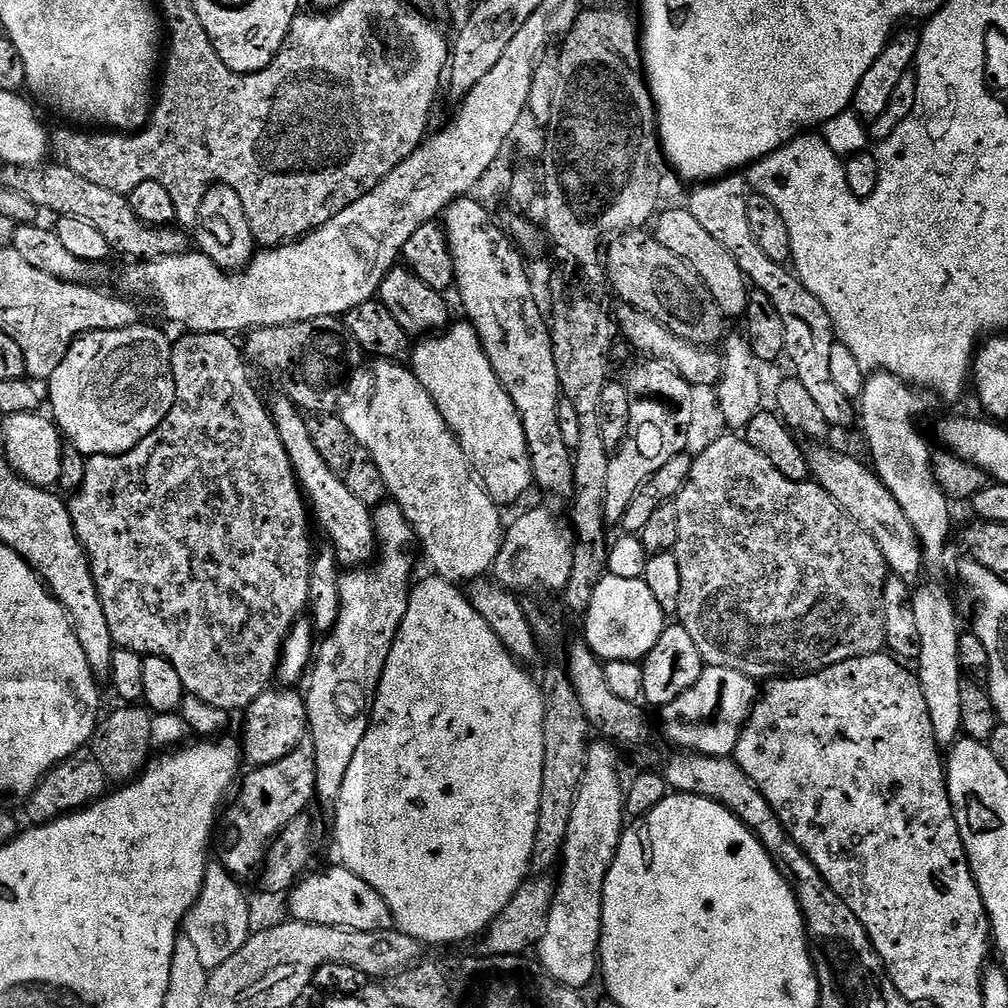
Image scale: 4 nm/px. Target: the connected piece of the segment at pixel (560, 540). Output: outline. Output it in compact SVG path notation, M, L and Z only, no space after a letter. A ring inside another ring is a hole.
M532 508L522 513L512 525L509 523L498 558L490 571L496 583L513 594L532 592L535 588L563 593L566 582L570 582L576 545L573 529L565 521L564 524L548 508Z

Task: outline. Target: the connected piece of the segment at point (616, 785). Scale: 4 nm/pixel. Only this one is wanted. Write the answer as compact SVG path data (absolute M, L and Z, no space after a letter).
M593 743L588 749L588 761L584 763L584 776L580 780L558 865L560 880L558 876L546 930L538 945L539 964L555 980L577 990L584 990L598 976L600 935L604 925L604 883L626 827L626 788L622 780L620 784L620 772L616 769L617 749L611 743L599 743Z

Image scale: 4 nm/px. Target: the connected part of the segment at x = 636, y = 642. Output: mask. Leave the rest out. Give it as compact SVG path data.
M605 574L598 582L594 598L590 598L586 619L586 643L604 662L643 661L650 650L654 650L654 642L658 642L666 627L666 617L658 606L658 598L650 594L650 586L646 586L643 579L620 578L609 574Z

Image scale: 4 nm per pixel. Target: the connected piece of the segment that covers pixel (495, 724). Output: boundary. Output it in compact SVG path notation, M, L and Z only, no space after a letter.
M435 574L429 575L429 577L429 580L422 581L420 585L417 583L411 589L406 618L402 618L402 626L398 630L396 641L386 658L386 666L382 670L382 678L376 691L376 700L372 703L372 714L368 722L366 738L362 738L358 751L354 753L354 762L350 762L350 770L346 770L346 778L342 782L342 794L337 798L334 805L334 811L336 811L336 848L340 851L339 863L354 874L358 874L358 878L362 878L370 886L374 886L374 890L378 890L378 894L382 894L382 898L386 898L386 906L390 906L393 925L400 931L410 934L410 938L420 941L421 945L424 946L428 946L428 944L460 944L463 940L470 939L471 936L477 935L476 937L479 937L492 925L494 918L498 918L498 914L502 914L502 910L506 910L508 903L515 898L517 890L524 885L525 880L529 879L532 851L534 850L534 834L538 830L538 806L542 798L542 762L544 761L544 699L540 693L539 683L535 679L531 680L520 669L523 668L521 661L514 659L508 653L506 646L498 638L498 634L494 634L494 630L486 622L486 618L482 618L482 614L478 614L478 610L474 610L474 606L468 600L467 595L461 589L459 592L456 589L459 587L453 581L441 580Z

